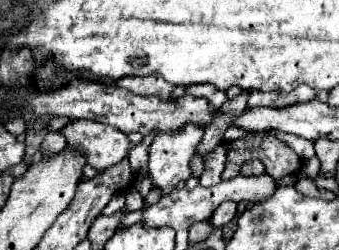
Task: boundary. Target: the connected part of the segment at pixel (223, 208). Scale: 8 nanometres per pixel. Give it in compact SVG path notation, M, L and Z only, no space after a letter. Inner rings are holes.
M227 201L227 203L221 203L221 205L213 211L211 221L215 221L215 225L219 225L219 227L225 227L227 223L231 223L231 221L235 219L235 215L237 215L237 203Z

